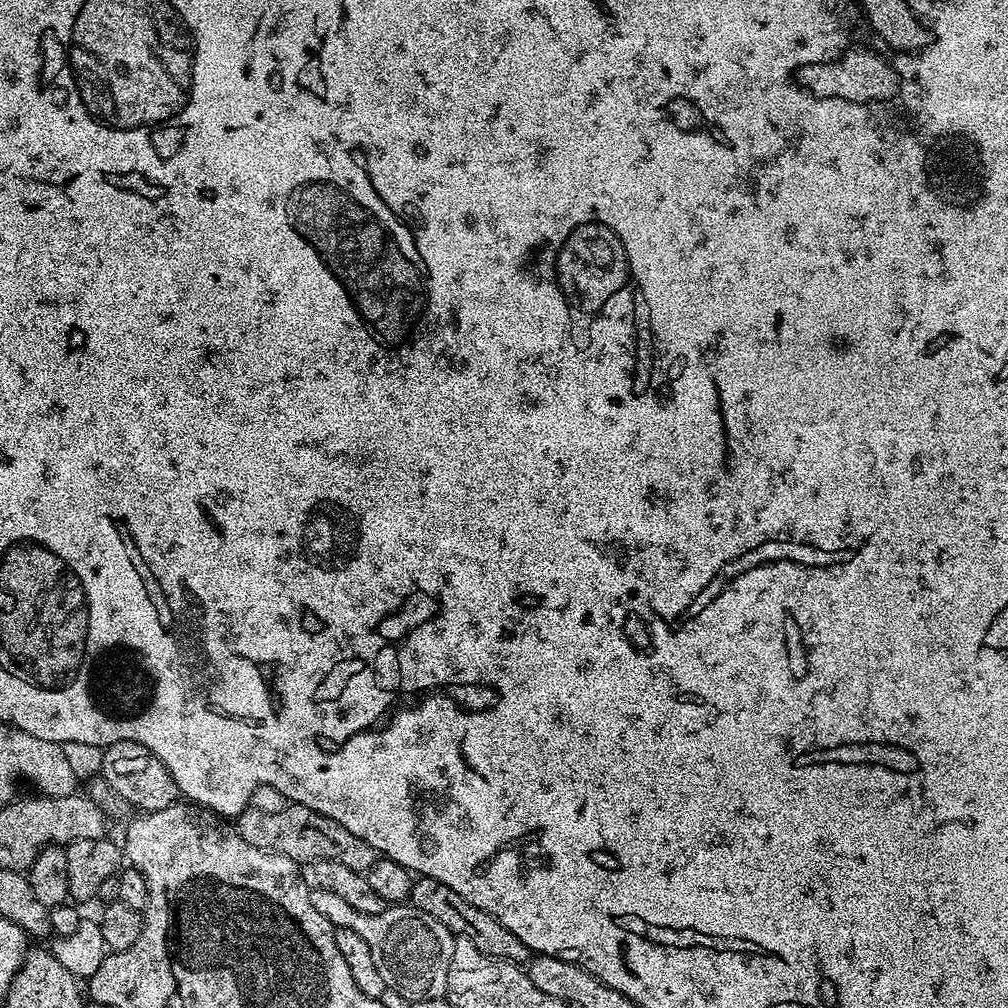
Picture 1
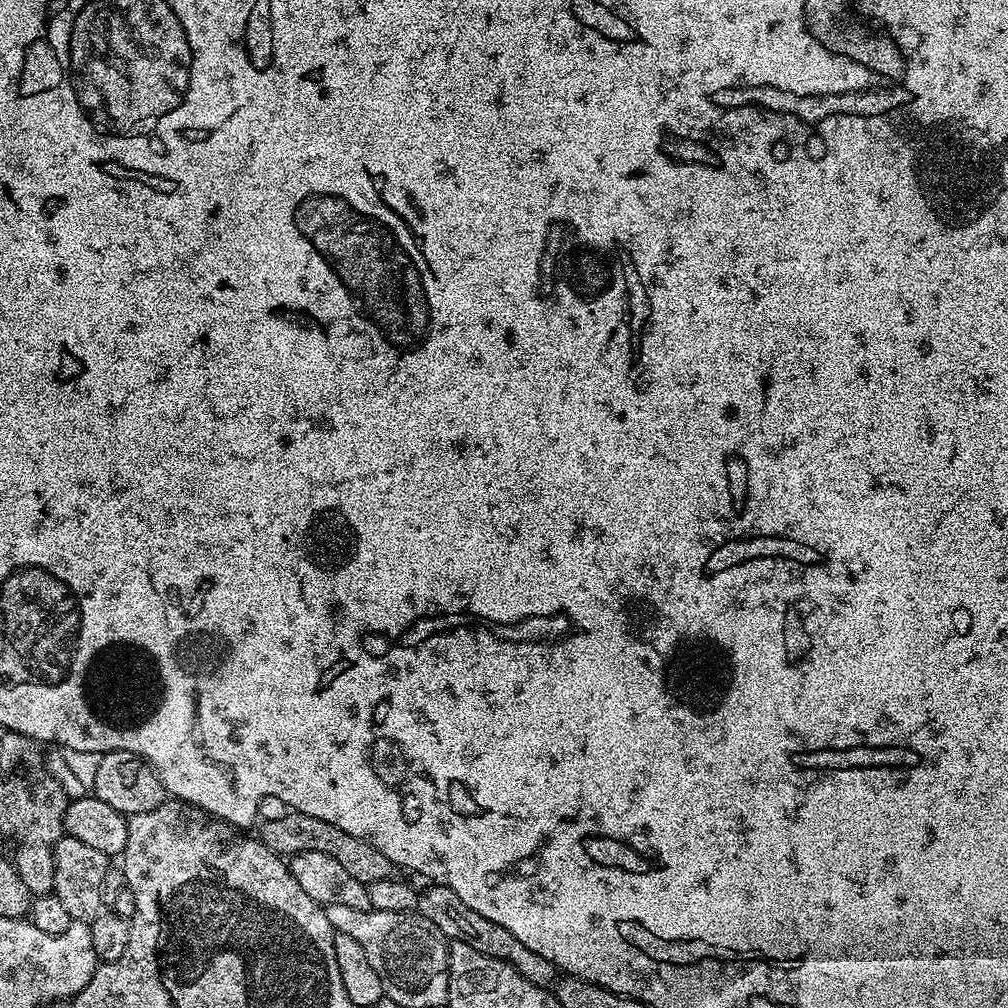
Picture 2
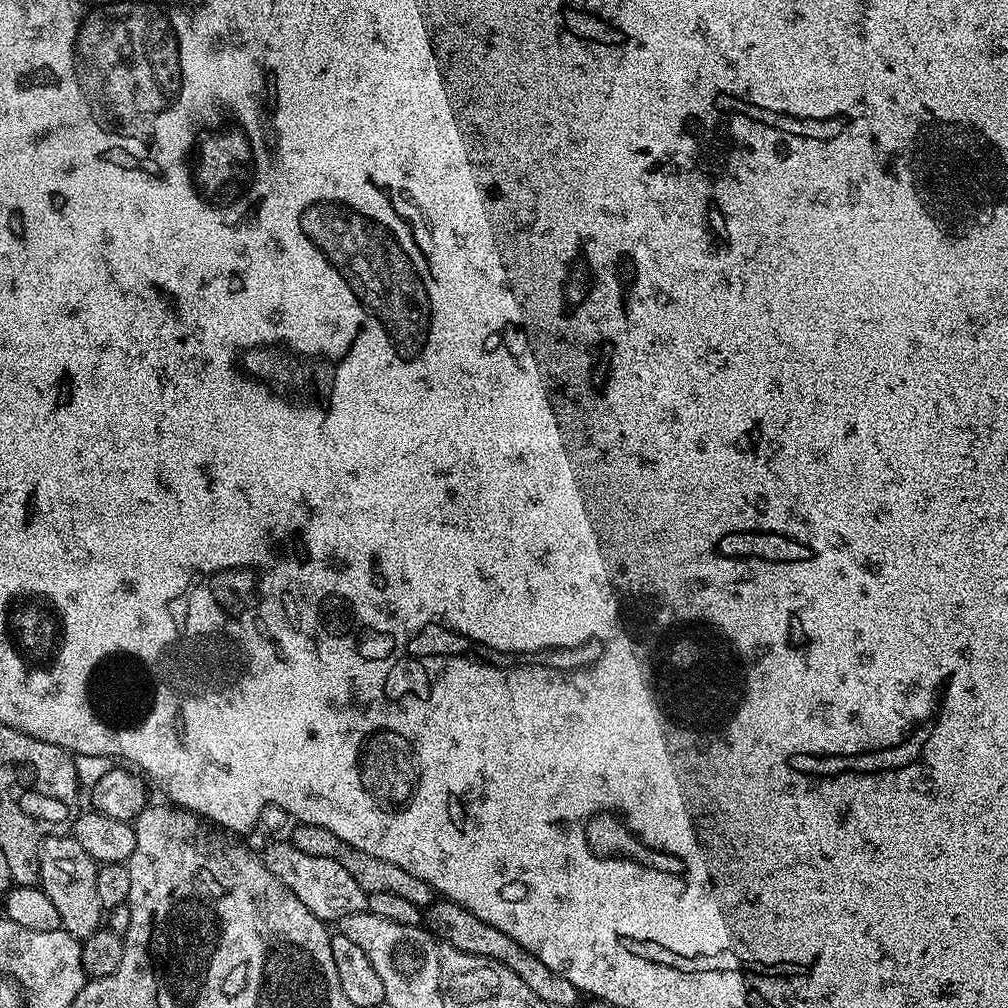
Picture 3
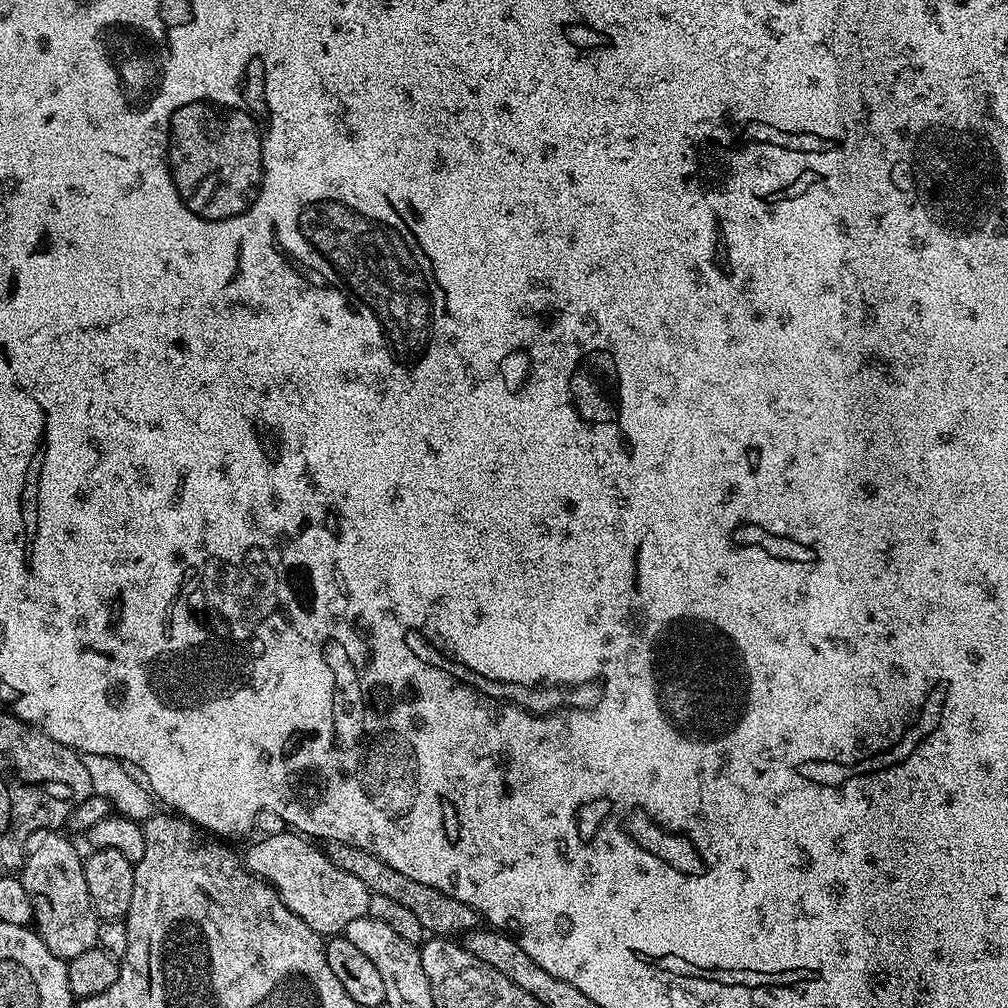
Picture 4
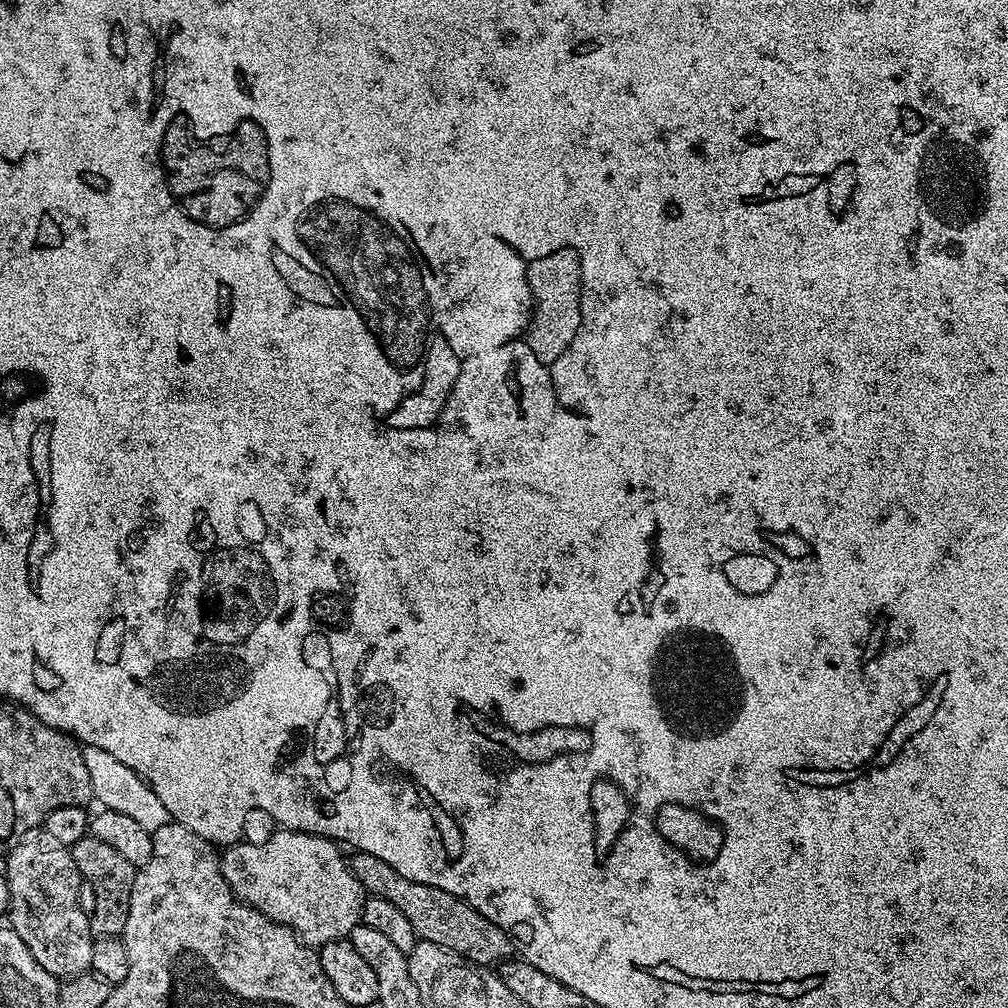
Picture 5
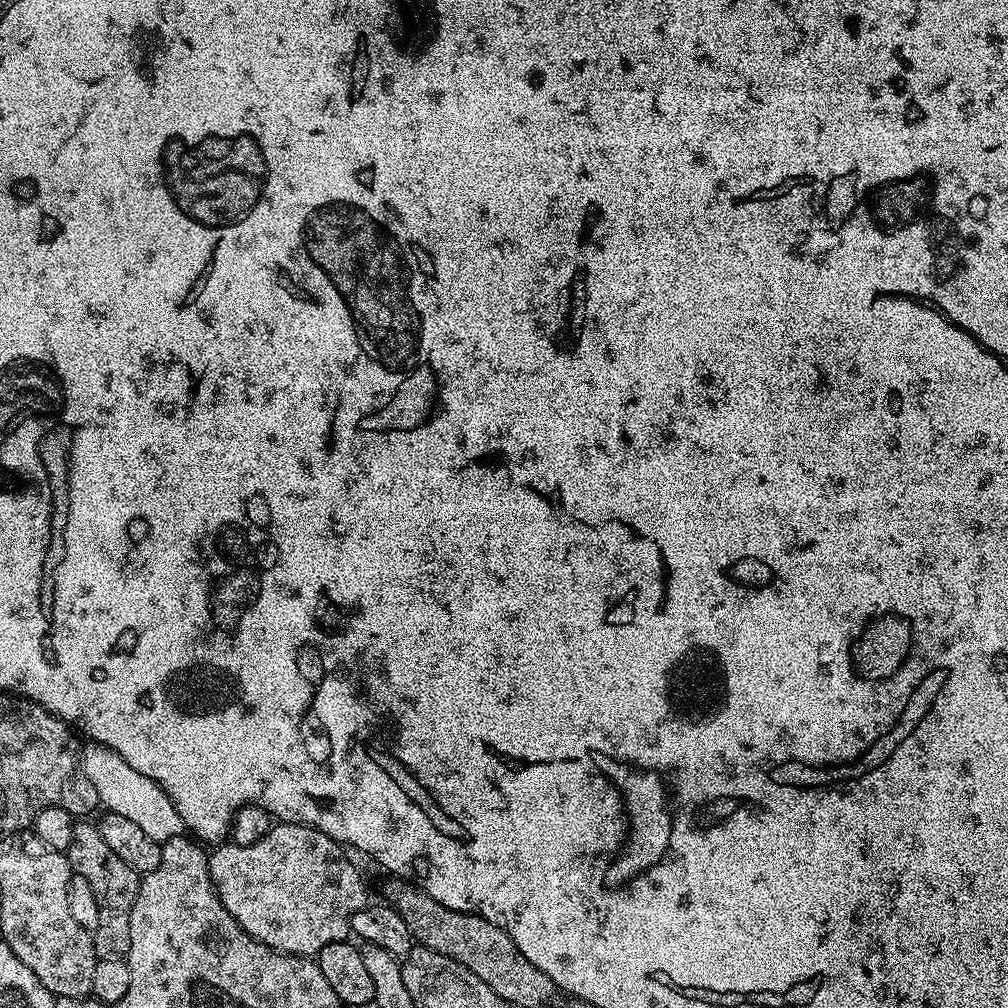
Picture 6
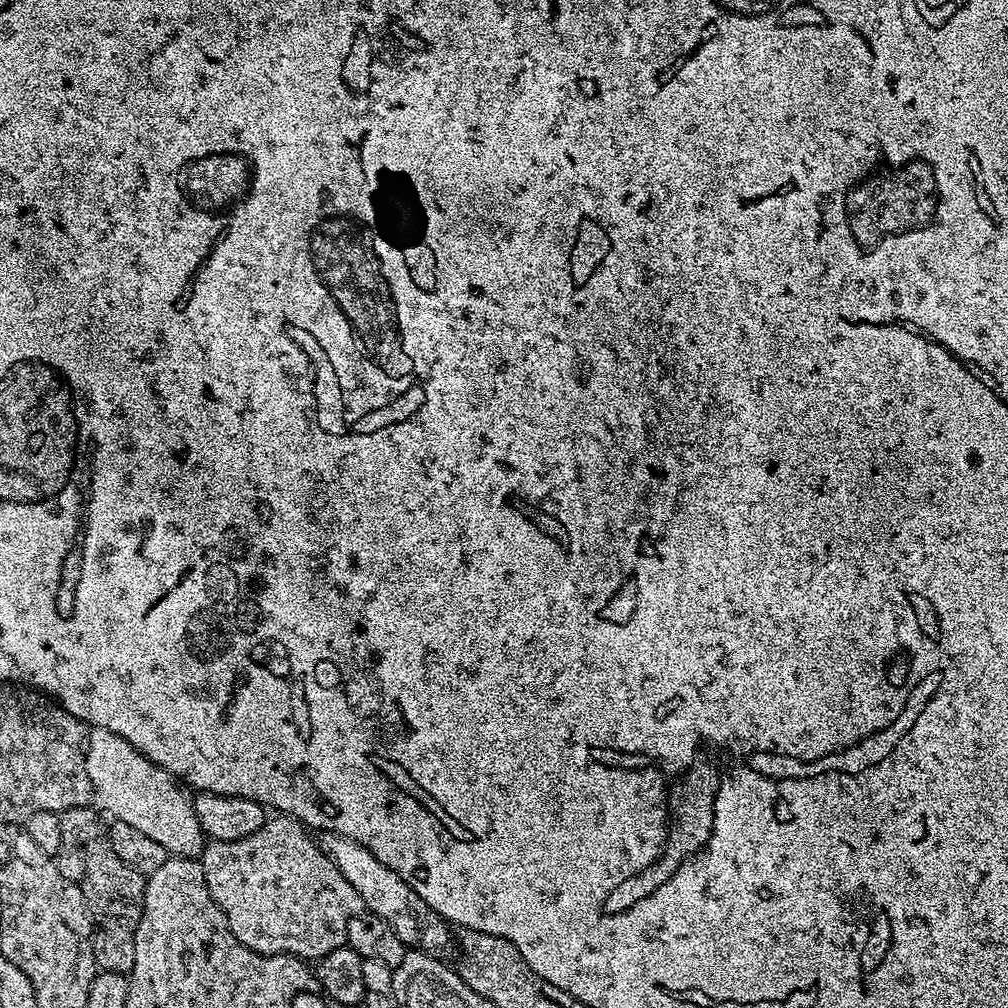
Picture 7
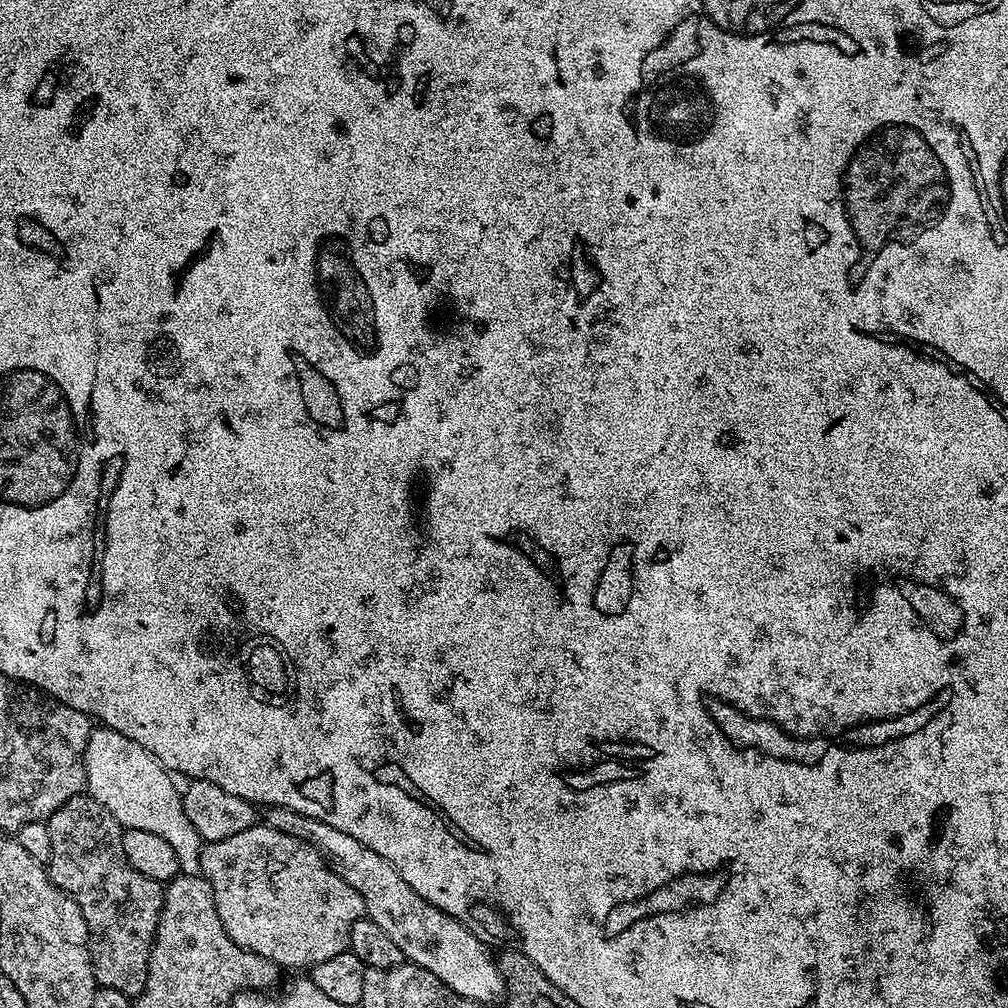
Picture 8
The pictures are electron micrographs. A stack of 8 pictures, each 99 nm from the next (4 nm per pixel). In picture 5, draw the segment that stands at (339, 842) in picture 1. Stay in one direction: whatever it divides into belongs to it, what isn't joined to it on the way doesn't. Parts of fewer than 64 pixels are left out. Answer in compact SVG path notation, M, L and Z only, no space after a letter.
M353 851L350 856L352 873L360 880L368 896L386 898L393 906L398 906L402 914L406 914L410 926L414 926L417 937L426 942L434 942L451 952L457 952L472 964L496 966L509 959L514 952L514 944L509 933L494 926L490 918L486 918L474 906L470 906L462 898L450 894L446 890L438 890L438 886L426 886L422 882L410 882L410 878L402 878L394 866L388 865L382 858L374 858L374 854Z

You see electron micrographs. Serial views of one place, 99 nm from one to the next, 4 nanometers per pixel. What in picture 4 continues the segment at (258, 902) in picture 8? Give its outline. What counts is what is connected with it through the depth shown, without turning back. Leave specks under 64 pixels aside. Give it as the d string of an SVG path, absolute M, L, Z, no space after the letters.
M286 830L282 834L260 836L242 852L245 868L259 876L282 898L282 902L310 930L319 936L331 938L343 934L346 926L354 922L354 918L368 915L368 888L362 886L354 874L346 874L346 870L338 870L334 862L330 862L327 851L323 847L315 848L311 839Z

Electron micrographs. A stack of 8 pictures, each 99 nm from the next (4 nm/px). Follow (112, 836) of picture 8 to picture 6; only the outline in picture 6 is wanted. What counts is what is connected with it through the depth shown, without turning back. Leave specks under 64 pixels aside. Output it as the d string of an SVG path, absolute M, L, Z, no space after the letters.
M77 822L74 826L74 838L70 838L70 846L66 853L72 871L88 883L92 891L92 900L96 903L96 928L92 945L96 948L97 957L127 957L130 950L130 910L134 910L134 902L138 898L141 873L126 866L110 845L102 838L99 827L92 822Z

